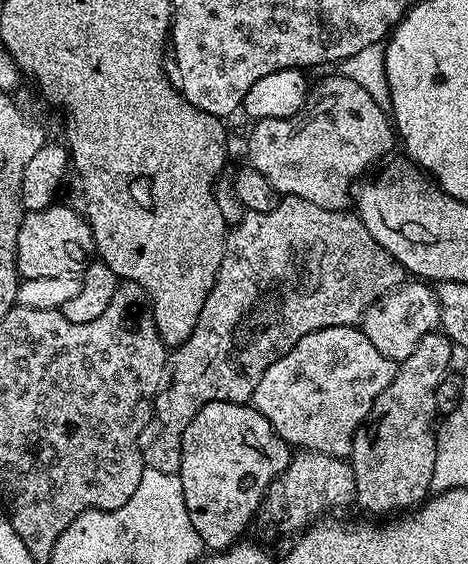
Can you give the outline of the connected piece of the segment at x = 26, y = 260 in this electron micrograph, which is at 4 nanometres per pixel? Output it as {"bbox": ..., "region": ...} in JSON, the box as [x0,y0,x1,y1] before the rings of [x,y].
{"bbox":[16,205,96,280],"region":[[[53,205],[25,214],[18,229],[16,269],[21,280],[34,277],[62,277],[66,273],[80,275],[93,262],[96,246],[87,218],[72,207]]]}

